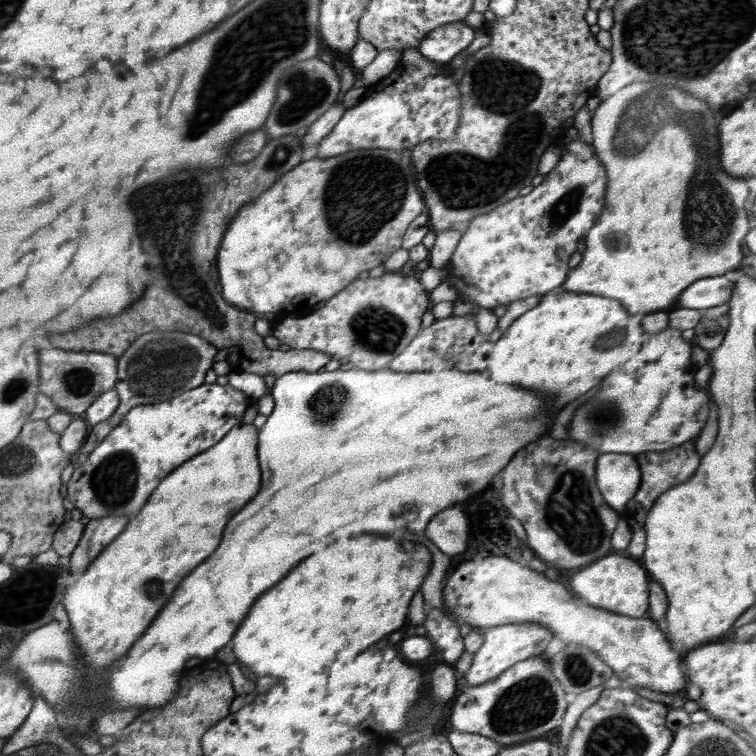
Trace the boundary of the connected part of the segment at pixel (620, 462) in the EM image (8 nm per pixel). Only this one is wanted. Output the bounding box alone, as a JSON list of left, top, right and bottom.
[596,452,641,511]

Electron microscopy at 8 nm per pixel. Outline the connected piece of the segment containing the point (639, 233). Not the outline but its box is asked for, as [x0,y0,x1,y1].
[561,82,750,314]

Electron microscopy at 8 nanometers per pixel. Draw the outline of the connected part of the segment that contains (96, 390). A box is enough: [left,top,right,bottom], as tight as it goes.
[38,349,118,415]

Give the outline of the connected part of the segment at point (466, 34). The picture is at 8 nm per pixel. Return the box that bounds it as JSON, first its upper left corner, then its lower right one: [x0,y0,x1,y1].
[417,21,475,64]

